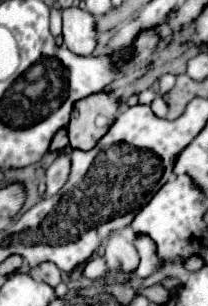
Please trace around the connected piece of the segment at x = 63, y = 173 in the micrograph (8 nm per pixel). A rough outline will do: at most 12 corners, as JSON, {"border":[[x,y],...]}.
{"border":[[61,153],[47,169],[47,197],[65,185],[71,169],[69,153]]}

